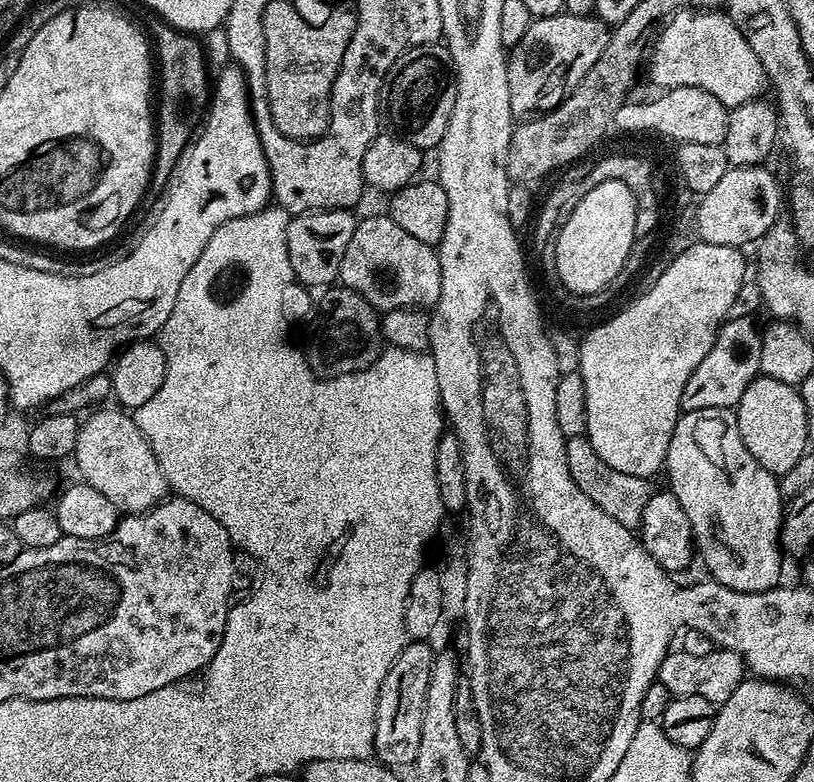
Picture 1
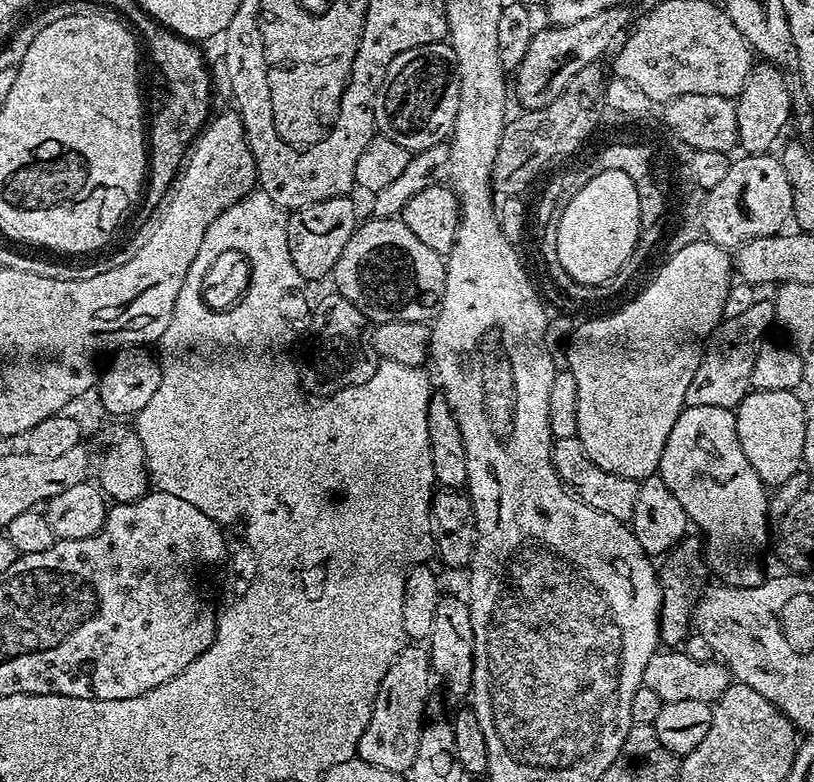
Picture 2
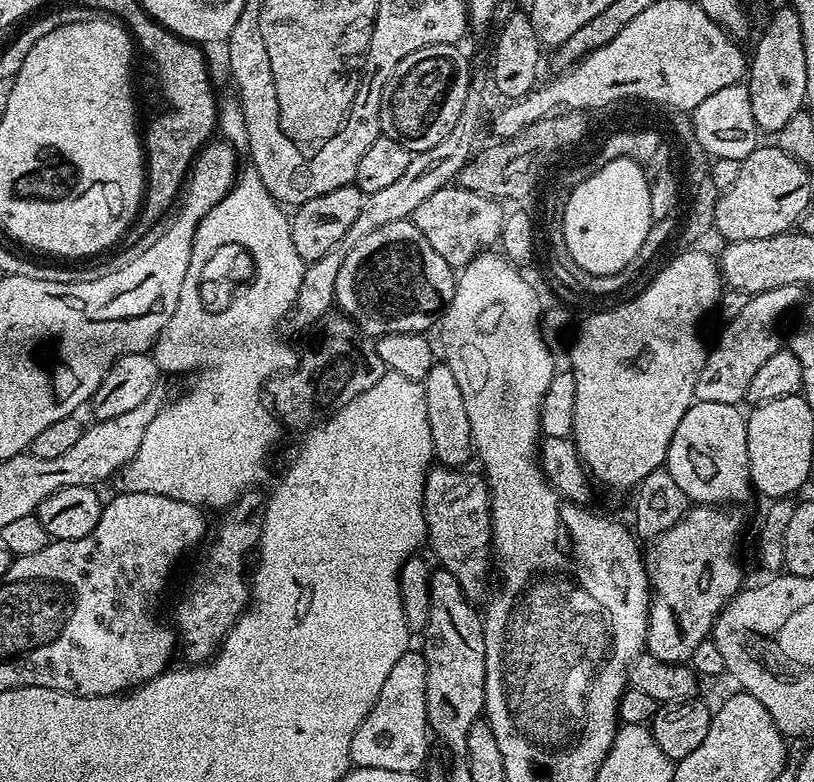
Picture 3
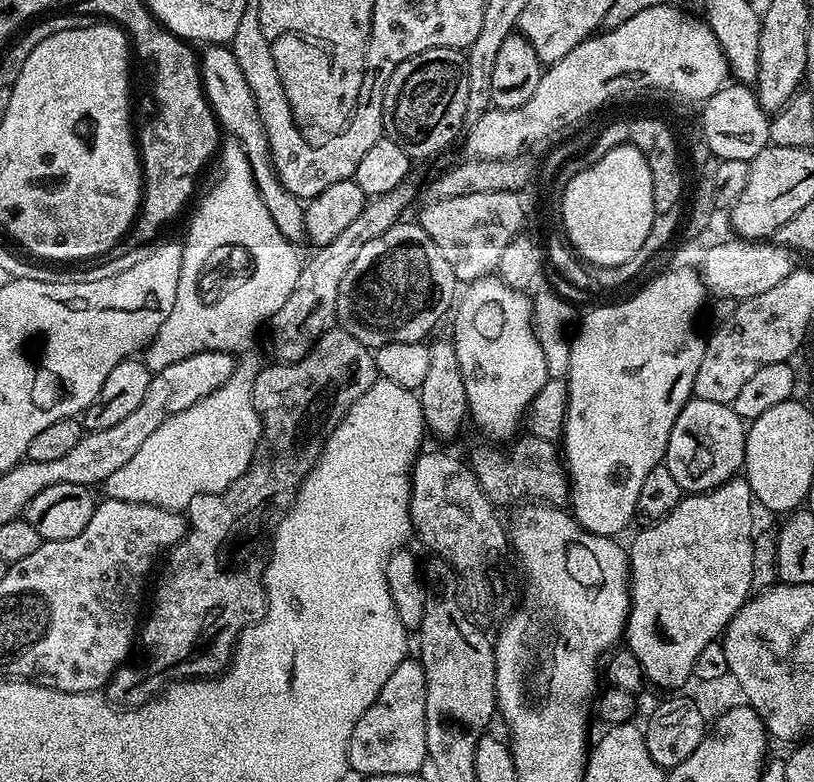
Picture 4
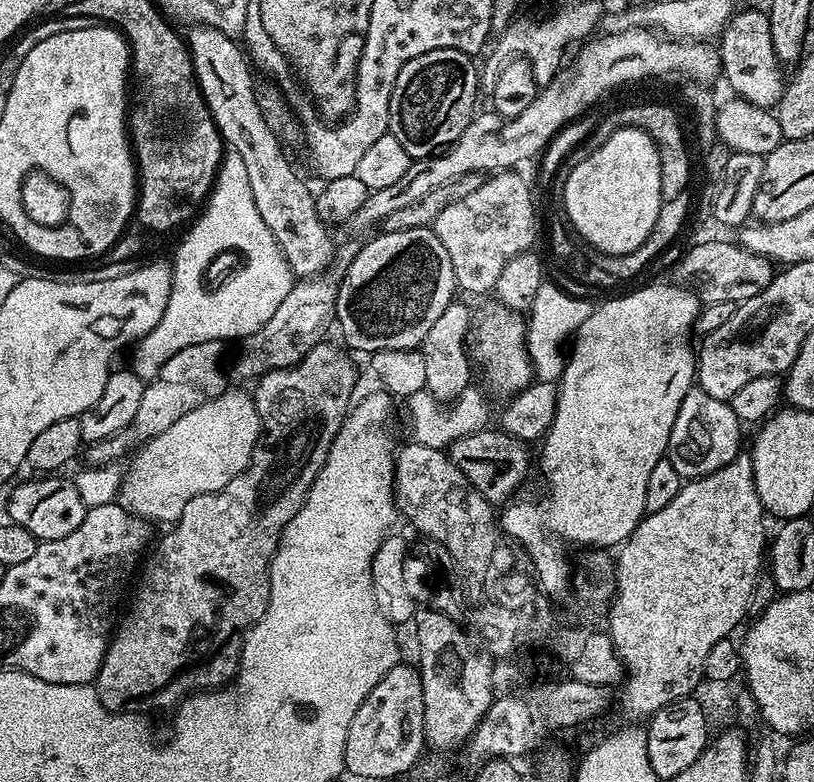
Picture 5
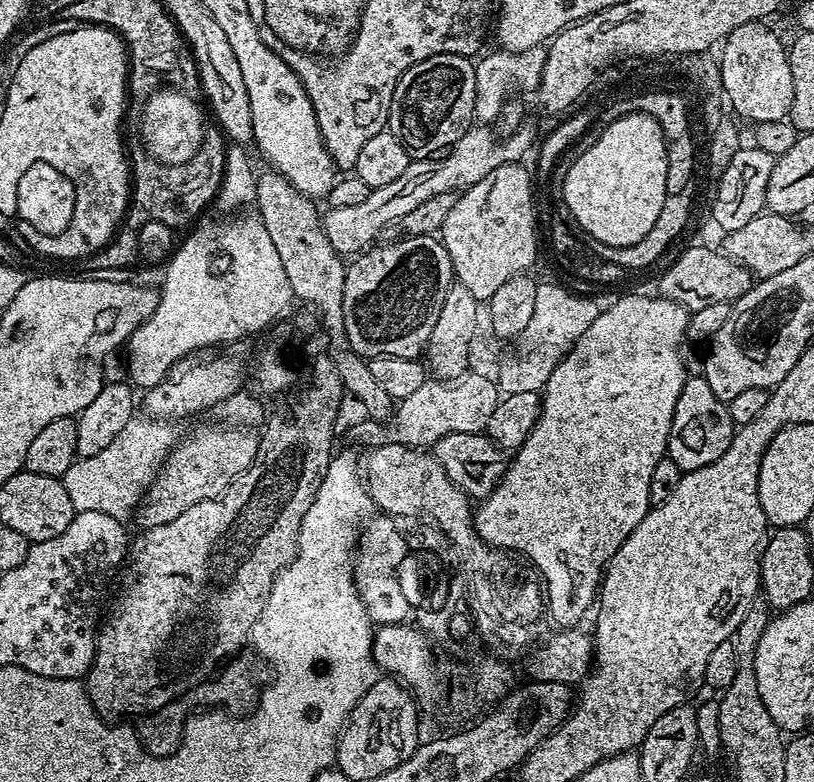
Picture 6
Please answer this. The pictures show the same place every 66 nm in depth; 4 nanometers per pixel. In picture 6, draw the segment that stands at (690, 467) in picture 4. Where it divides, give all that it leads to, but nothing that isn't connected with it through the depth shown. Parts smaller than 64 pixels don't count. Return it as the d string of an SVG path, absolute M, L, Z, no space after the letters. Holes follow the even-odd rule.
M703 374L689 375L682 386L682 394L678 394L678 406L674 410L674 418L670 426L667 459L678 462L678 466L685 472L693 472L702 466L710 466L726 450L732 441L734 425L728 405L719 400L710 390L710 382L706 382Z

